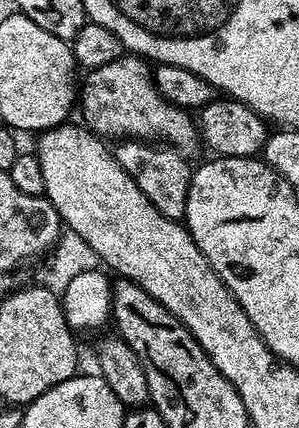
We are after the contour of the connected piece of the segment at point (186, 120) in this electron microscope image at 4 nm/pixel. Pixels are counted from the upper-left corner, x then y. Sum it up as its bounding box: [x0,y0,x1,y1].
[81,53,197,149]

